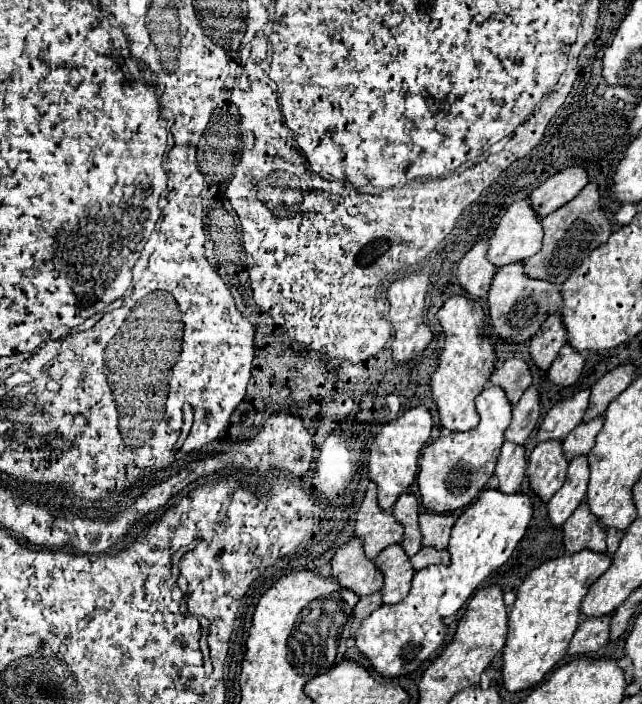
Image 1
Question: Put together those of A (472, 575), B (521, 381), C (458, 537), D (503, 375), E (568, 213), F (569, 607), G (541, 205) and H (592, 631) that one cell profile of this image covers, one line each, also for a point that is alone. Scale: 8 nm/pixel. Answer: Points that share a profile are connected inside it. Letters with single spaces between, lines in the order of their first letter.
A C
B D
E
F
G
H

